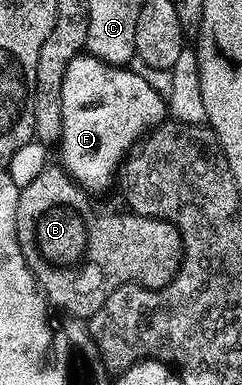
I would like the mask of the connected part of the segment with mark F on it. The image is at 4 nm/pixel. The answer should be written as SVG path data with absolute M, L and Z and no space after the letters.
M80 55L68 63L68 71L64 71L64 87L62 88L62 157L64 168L83 189L106 189L112 185L116 168L121 166L126 153L134 146L134 142L142 140L155 125L162 124L168 117L168 105L163 94L156 92L140 75L136 75L128 67L110 65L98 57Z

